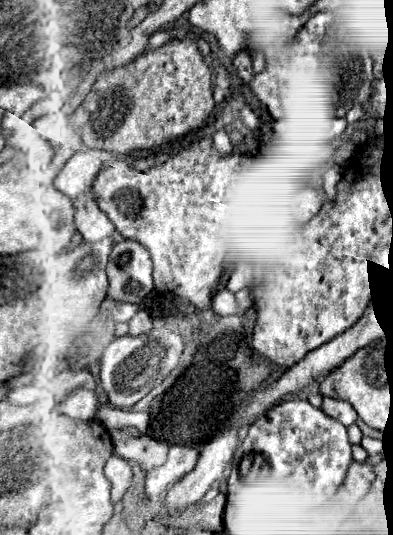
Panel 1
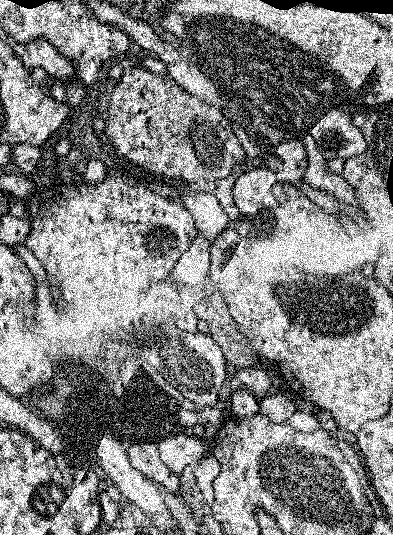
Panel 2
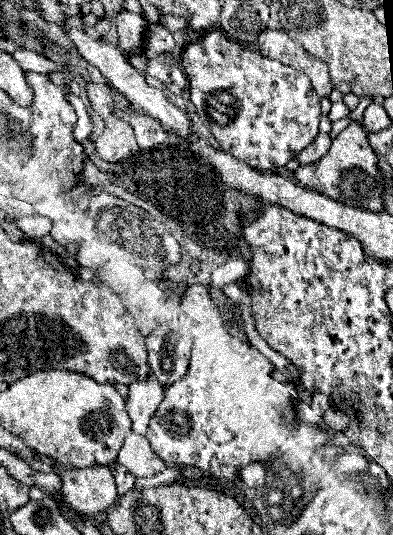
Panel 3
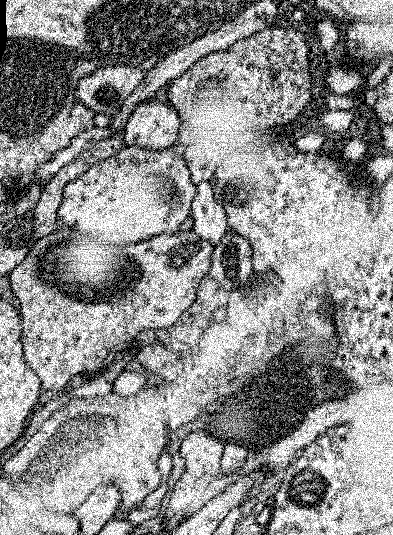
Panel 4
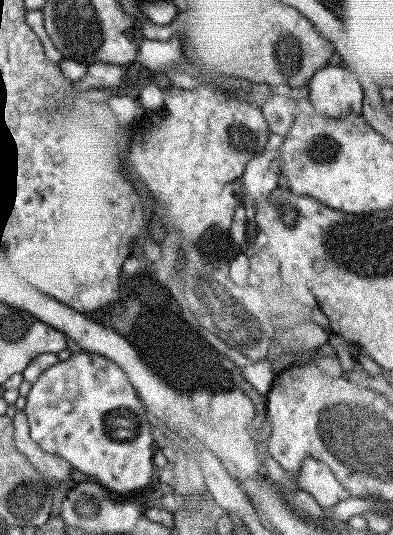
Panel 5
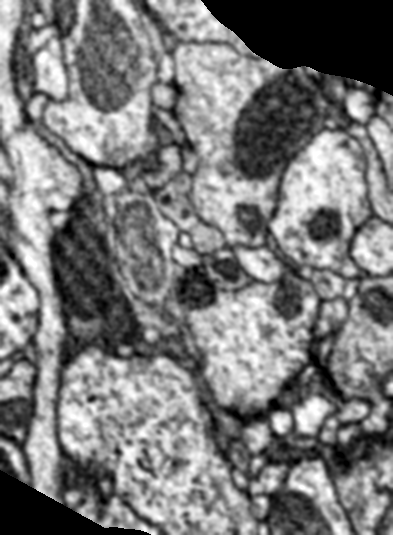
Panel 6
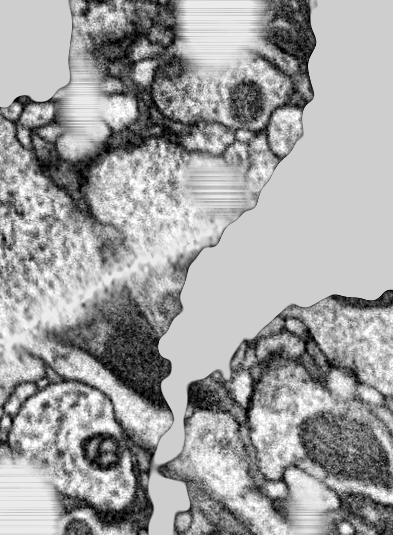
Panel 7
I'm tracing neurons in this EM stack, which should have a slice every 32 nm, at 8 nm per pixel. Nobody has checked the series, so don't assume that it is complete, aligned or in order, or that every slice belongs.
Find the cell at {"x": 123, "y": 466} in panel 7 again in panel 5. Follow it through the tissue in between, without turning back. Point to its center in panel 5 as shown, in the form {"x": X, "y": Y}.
{"x": 84, "y": 410}

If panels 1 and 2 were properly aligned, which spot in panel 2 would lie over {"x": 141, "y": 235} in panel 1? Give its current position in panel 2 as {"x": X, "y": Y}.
{"x": 146, "y": 276}

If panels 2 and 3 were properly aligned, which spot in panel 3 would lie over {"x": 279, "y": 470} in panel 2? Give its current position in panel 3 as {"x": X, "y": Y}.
{"x": 12, "y": 146}

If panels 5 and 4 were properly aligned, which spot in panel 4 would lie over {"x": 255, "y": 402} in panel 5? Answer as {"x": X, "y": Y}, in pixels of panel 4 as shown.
{"x": 179, "y": 440}

